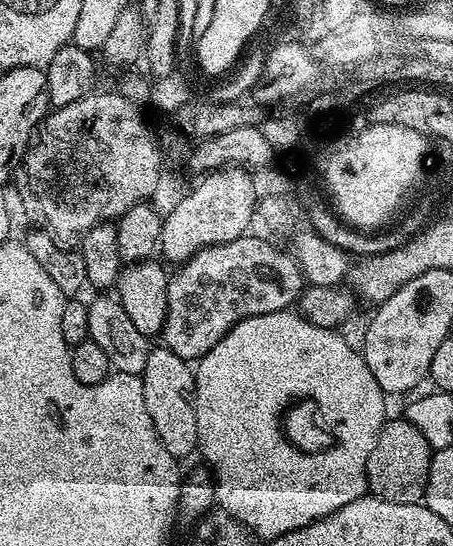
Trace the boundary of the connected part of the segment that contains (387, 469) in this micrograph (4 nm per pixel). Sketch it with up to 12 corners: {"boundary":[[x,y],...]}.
{"boundary":[[391,417],[368,456],[375,498],[426,496],[432,447],[405,417]]}

